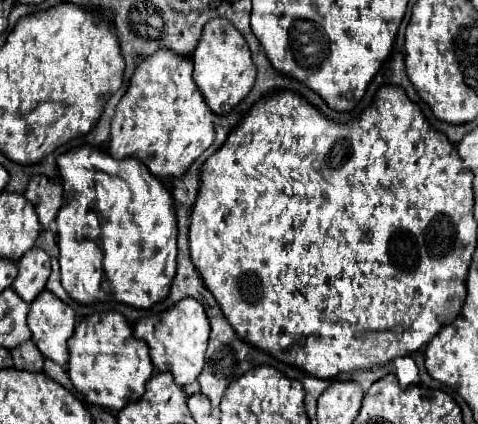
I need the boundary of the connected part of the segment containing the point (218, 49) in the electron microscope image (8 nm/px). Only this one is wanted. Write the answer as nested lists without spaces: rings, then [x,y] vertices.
[[[221,17],[205,25],[203,37],[193,53],[193,65],[195,65],[193,79],[215,115],[229,115],[229,111],[239,101],[243,101],[247,93],[253,89],[255,75],[257,75],[245,37],[233,27],[233,23]]]

